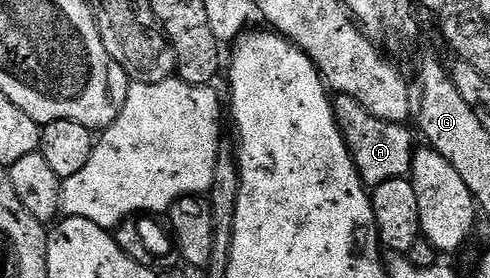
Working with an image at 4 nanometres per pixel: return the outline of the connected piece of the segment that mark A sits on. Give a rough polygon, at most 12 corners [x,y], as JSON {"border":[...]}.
{"border":[[352,95],[334,118],[362,183],[406,177],[415,134]]}

